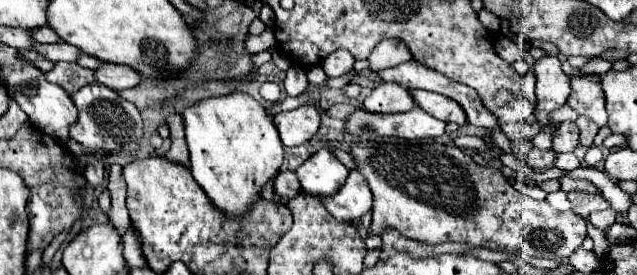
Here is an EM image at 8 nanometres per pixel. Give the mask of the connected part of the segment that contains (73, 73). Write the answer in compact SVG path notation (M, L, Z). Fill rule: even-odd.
M57 63L53 67L53 71L45 73L45 77L51 83L63 87L67 93L75 93L81 87L95 83L95 71L85 69L79 63Z

